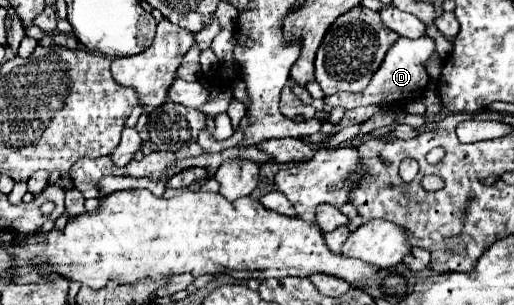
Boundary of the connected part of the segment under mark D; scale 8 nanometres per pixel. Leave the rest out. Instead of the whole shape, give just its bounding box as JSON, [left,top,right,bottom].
[325,35,435,109]

